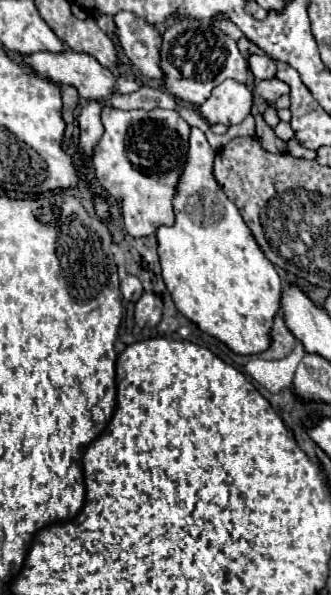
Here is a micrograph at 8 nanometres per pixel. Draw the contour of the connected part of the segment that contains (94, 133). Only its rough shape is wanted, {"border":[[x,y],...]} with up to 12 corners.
{"border":[[89,100],[79,108],[79,146],[85,156],[103,134],[101,106]]}

